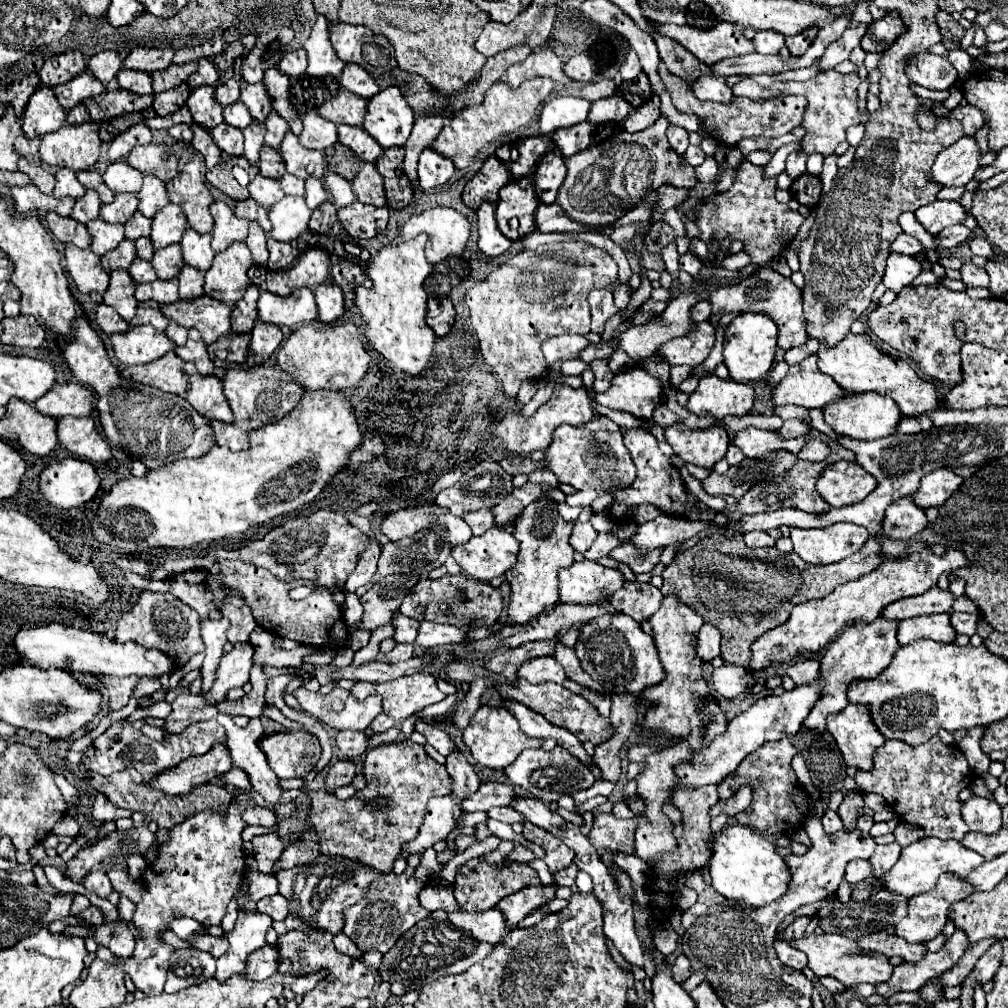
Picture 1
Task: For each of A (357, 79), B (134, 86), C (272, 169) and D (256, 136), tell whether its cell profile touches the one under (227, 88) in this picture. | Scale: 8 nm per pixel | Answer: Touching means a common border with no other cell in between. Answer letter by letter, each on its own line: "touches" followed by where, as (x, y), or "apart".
A: apart
B: apart
C: apart
D: apart

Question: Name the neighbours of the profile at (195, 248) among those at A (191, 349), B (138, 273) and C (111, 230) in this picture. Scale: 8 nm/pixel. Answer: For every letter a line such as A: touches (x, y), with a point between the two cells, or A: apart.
A: apart
B: apart
C: apart

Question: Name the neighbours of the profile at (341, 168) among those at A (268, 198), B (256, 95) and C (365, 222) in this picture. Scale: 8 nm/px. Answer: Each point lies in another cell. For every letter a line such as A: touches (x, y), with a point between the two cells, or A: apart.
A: apart
B: apart
C: apart

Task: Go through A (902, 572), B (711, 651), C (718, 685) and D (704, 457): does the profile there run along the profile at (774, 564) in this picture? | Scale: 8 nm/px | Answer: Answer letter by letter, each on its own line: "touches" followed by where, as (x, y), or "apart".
A: touches (808, 601)
B: touches (719, 633)
C: touches (733, 664)
D: apart

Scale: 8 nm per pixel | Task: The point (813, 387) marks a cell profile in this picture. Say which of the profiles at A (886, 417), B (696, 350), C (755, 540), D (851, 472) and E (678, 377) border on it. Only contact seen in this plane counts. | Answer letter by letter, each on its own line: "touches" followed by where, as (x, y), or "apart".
A: touches (834, 401)
B: apart
C: apart
D: apart
E: apart

